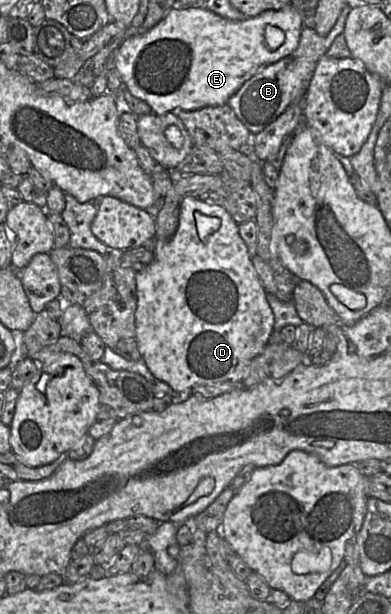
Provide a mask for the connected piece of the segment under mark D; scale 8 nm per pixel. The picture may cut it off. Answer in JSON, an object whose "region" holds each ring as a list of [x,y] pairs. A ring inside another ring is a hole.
{"region":[[[185,197],[180,204],[179,224],[175,234],[168,240],[154,241],[153,261],[140,272],[136,272],[135,339],[138,350],[150,372],[176,392],[183,392],[198,385],[217,384],[225,381],[241,383],[248,374],[252,360],[264,351],[274,331],[274,315],[267,302],[266,291],[254,269],[247,247],[239,235],[238,226],[239,224],[221,205],[209,205],[195,198]]]}

